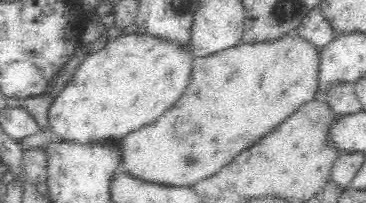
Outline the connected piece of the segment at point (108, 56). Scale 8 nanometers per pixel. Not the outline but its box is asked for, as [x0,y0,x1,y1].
[49,32,199,140]

